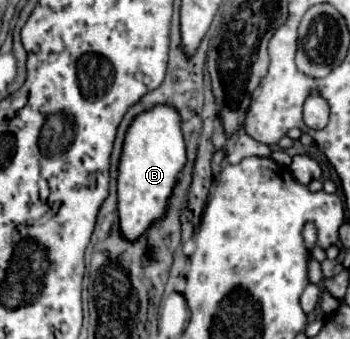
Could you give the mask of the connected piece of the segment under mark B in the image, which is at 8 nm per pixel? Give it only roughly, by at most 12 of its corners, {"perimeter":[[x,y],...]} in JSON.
{"perimeter":[[180,117],[130,125],[118,171],[120,231],[136,241],[168,209],[186,165]]}

